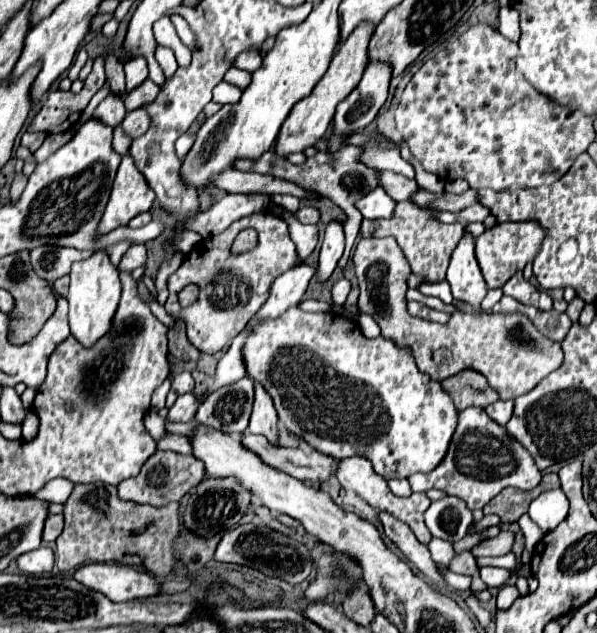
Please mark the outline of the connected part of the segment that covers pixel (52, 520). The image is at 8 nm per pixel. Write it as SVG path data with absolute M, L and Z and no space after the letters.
M48 515L46 517L46 523L44 523L44 535L42 535L42 539L46 543L56 541L56 537L62 533L62 527L64 527L62 515Z

